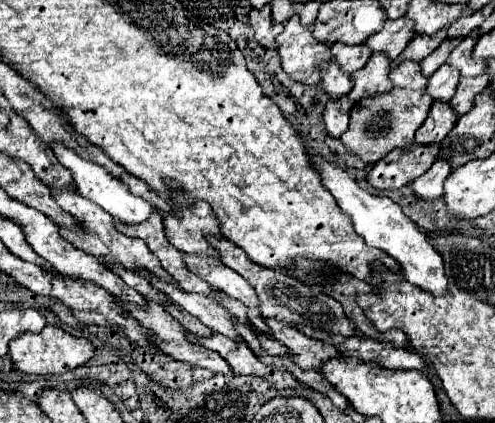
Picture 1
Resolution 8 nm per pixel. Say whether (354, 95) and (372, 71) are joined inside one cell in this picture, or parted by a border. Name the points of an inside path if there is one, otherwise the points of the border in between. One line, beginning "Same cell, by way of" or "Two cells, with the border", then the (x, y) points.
Same cell, by way of (363, 81)

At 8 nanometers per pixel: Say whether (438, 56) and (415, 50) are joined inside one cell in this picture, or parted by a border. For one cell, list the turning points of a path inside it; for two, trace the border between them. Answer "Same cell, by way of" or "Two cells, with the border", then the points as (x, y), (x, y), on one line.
Two cells, with the border (419, 63), (420, 61), (422, 61), (422, 59), (425, 59), (428, 55), (430, 55), (430, 53), (432, 53), (434, 49), (437, 49), (447, 38)

